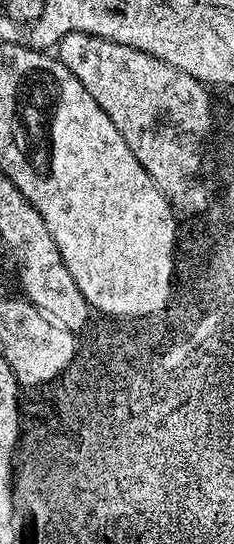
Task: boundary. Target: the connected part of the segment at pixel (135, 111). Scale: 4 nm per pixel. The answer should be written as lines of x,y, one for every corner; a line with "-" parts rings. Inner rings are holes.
85,32
66,34
57,47
59,61
85,84
85,92
97,100
97,104
113,120
113,124
129,148
133,156
149,172
149,176
159,185
161,192
176,211
198,215
205,208
205,200
209,188
203,177
203,153
205,152
205,136
209,128
209,104
212,95
207,95
208,87
197,78
173,68
173,64
165,64
165,60
157,60
157,56
149,56
132,46
117,44
113,40
98,38

